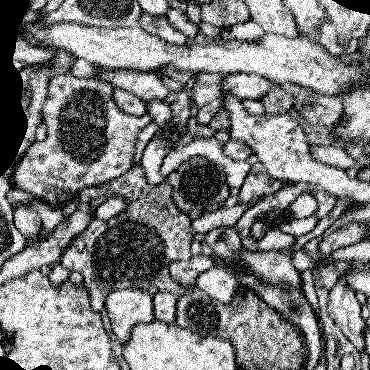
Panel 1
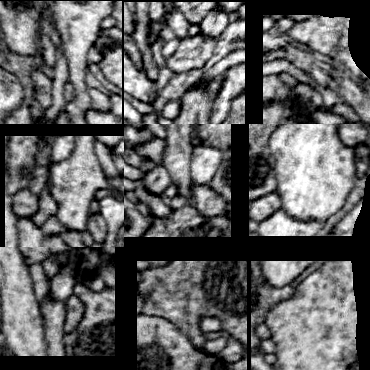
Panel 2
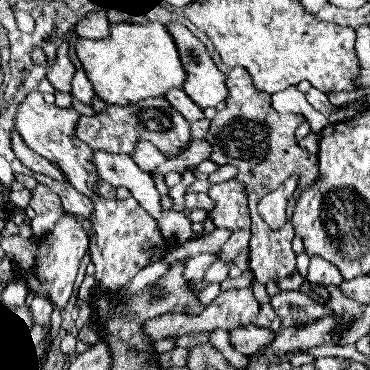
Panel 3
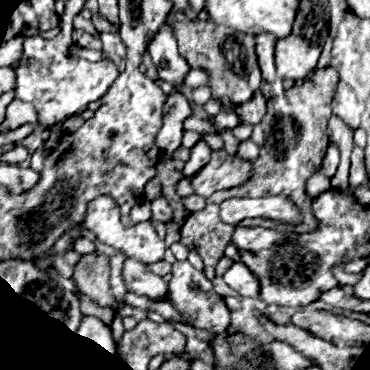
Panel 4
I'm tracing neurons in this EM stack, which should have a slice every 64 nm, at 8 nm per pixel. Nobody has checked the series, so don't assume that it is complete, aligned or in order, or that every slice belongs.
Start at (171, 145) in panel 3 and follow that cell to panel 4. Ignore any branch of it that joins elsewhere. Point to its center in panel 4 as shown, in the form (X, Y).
(229, 54)

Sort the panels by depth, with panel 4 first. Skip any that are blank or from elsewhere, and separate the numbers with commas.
4, 3, 2, 1

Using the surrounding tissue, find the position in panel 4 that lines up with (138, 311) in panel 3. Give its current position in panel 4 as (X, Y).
(93, 183)

